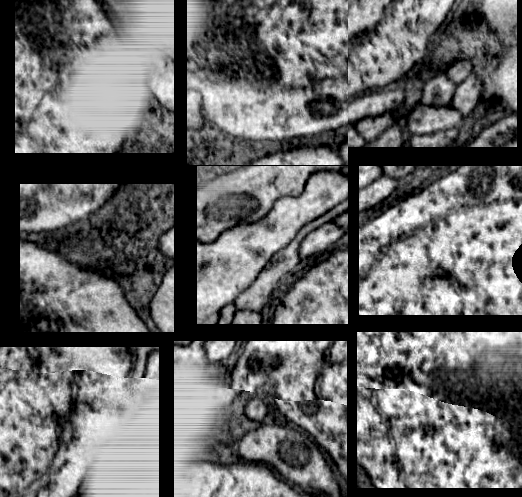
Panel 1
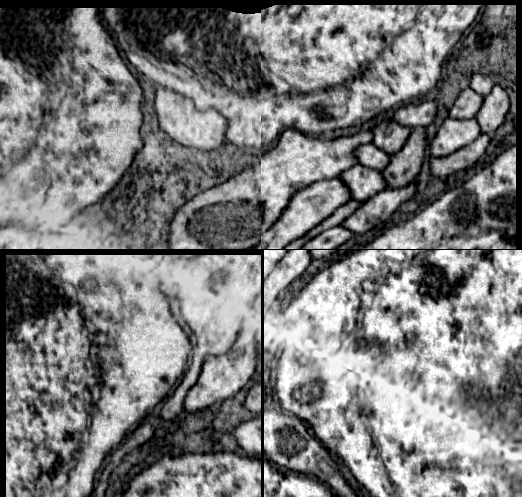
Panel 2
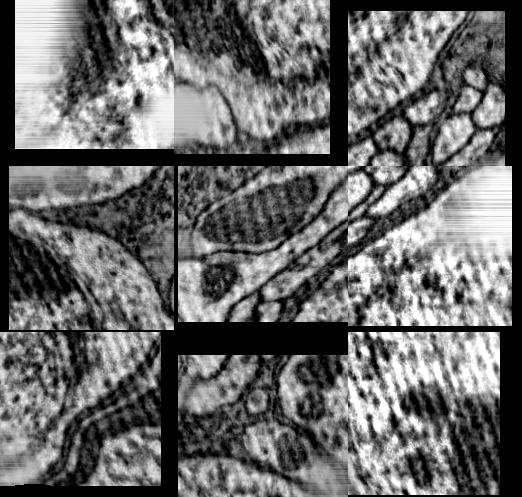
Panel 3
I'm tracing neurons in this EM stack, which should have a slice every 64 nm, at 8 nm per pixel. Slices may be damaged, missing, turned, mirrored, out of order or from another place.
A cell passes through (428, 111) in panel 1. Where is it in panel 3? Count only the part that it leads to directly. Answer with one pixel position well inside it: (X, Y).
(456, 131)

